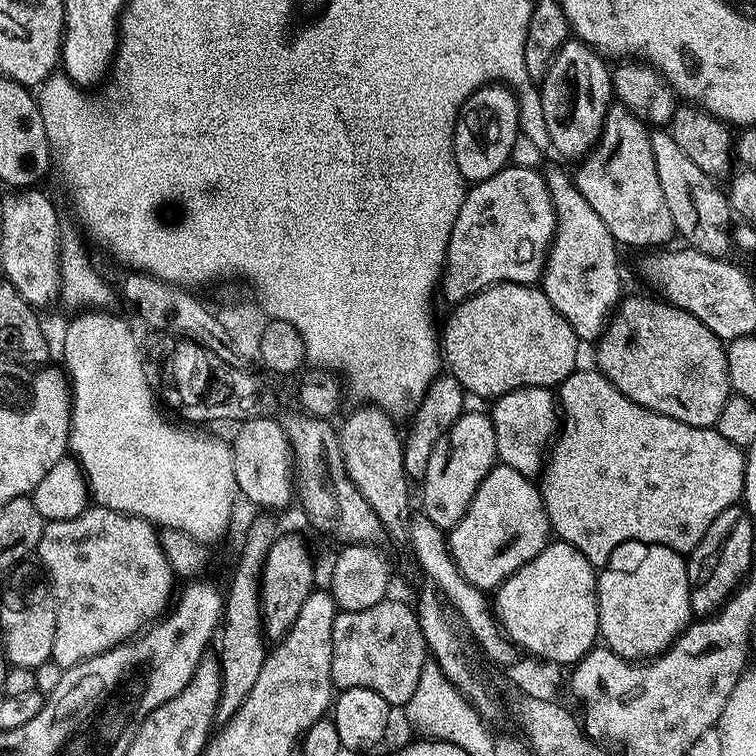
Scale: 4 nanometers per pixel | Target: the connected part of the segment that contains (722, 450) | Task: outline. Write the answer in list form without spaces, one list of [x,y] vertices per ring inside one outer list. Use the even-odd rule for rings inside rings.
[[[599,370],[591,371],[571,372],[558,385],[558,408],[562,413],[562,419],[558,424],[558,435],[547,453],[543,469],[538,477],[540,496],[544,499],[544,509],[548,515],[551,531],[555,535],[557,532],[560,535],[557,537],[563,543],[574,546],[574,550],[581,552],[594,566],[607,565],[612,551],[622,547],[623,544],[630,543],[631,540],[637,540],[640,546],[661,544],[681,554],[691,552],[694,546],[698,546],[698,542],[702,542],[702,534],[706,534],[706,530],[710,530],[710,522],[714,522],[714,518],[718,518],[718,514],[722,514],[722,510],[741,503],[744,494],[745,453],[738,446],[726,442],[726,438],[722,438],[722,434],[718,434],[715,427],[691,428],[686,422],[678,422],[674,418],[663,416],[654,410],[630,402],[630,398],[626,398],[626,394],[617,390]]]

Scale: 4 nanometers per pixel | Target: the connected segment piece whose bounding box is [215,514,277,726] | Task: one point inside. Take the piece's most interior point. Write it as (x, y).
(241, 633)

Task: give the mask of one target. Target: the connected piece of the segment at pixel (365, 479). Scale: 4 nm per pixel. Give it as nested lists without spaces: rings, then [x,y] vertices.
[[[356,406],[352,413],[344,420],[344,425],[339,425],[338,439],[340,442],[340,457],[344,463],[344,470],[348,475],[350,482],[354,484],[358,490],[358,494],[362,494],[362,498],[366,498],[366,502],[370,506],[370,510],[374,510],[374,514],[378,514],[380,524],[384,527],[385,533],[390,537],[403,537],[406,532],[406,521],[408,516],[408,487],[410,481],[404,475],[404,467],[402,466],[402,443],[401,435],[397,432],[394,425],[393,417],[389,416],[381,408],[375,406]]]

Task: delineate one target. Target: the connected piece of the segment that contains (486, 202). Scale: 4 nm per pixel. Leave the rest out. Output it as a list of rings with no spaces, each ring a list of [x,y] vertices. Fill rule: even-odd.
[[[509,166],[490,178],[475,181],[465,191],[462,210],[458,210],[454,230],[450,230],[444,275],[440,277],[438,285],[439,295],[444,295],[448,306],[455,306],[495,284],[535,285],[543,277],[548,249],[552,247],[555,236],[556,211],[548,184],[539,171],[536,173],[532,168]]]

